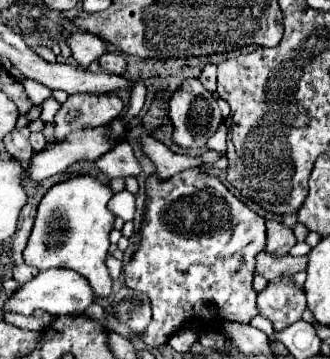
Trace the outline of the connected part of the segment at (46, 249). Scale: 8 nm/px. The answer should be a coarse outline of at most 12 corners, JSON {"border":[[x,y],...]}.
{"border":[[54,184],[38,204],[24,262],[76,270],[110,296],[110,186]]}

